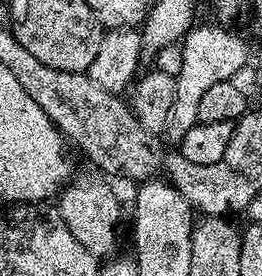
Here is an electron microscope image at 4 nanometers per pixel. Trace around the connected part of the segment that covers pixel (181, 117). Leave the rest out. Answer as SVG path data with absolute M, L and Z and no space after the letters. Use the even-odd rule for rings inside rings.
M195 24L181 42L184 63L176 78L176 99L172 103L169 121L164 135L169 141L180 143L194 126L199 124L196 110L200 107L200 95L208 91L215 83L237 78L237 73L246 65L246 41L230 29L221 29L218 25Z

